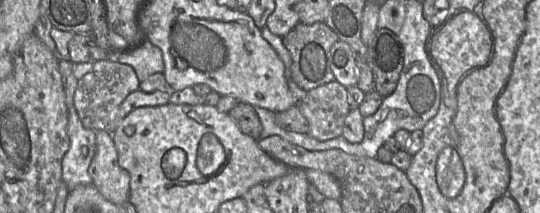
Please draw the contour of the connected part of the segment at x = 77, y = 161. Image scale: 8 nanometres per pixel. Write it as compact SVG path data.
M70 108L68 111L67 133L70 140L69 150L62 159L62 181L67 185L69 191L78 185L87 185L93 183L88 172L88 168L96 153L96 131L85 128L78 116L76 108Z

